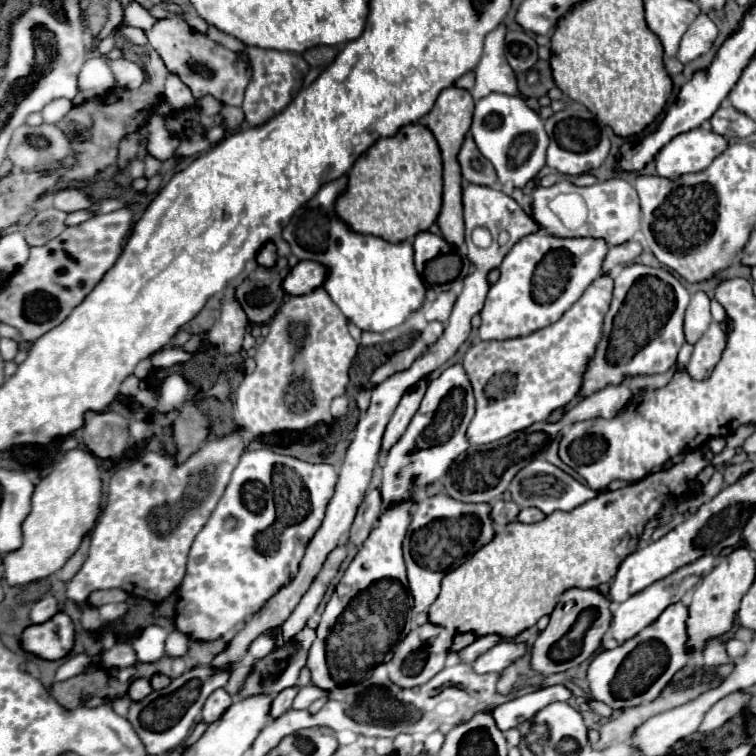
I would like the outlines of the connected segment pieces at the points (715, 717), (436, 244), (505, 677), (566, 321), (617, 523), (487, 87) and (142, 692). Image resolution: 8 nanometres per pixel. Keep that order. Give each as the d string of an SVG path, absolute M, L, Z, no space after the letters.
M738 691L738 693L730 693L724 699L720 699L704 717L702 725L698 731L714 731L720 729L724 723L728 723L732 717L740 715L746 703L746 693Z
M424 231L416 235L413 241L414 249L414 263L418 273L422 273L424 265L442 255L442 253L450 253L454 247L444 239L444 241L435 241L437 234L433 234L430 231Z
M508 665L502 673L500 673L500 679L498 679L498 693L502 695L508 695L514 687L514 681L518 677L518 671L516 671L516 665Z
M604 273L594 279L584 295L554 325L542 327L526 337L478 341L466 351L462 365L476 397L476 415L468 427L472 445L486 445L518 429L526 429L536 421L546 421L554 409L566 407L580 395L584 373L602 339L602 321L610 309L612 287L612 277Z
M690 451L686 453L682 463L672 465L668 471L658 471L654 475L648 475L642 481L618 491L606 491L572 511L554 511L546 519L532 525L510 523L504 531L496 533L492 543L478 549L458 569L446 573L446 577L442 579L442 591L430 607L430 621L442 627L454 625L458 633L474 631L478 637L490 633L502 635L506 639L516 637L520 631L536 625L536 621L542 615L550 615L564 591L572 587L594 589L598 585L608 583L616 575L624 557L628 557L636 549L644 523L652 519L666 501L680 497L682 493L688 491L694 493L696 491L694 479L706 465L708 461L700 455L700 451Z
M498 25L494 31L486 35L482 59L474 69L476 85L470 91L476 101L494 91L506 93L506 95L518 95L516 73L510 69L506 55L504 55L504 35L506 35L504 25Z
M136 679L136 681L130 685L128 695L130 695L132 701L140 701L140 699L144 699L150 691L152 691L152 687L150 687L150 681L148 681L148 679Z

